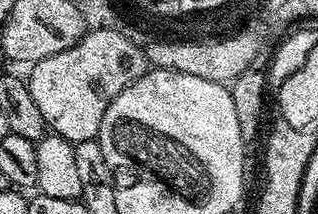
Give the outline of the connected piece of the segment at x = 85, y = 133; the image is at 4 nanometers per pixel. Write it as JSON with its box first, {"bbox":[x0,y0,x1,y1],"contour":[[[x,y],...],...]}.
{"bbox":[28,27,148,143],"contour":[[[94,27],[76,47],[33,62],[28,76],[30,94],[47,126],[71,143],[95,140],[112,99],[148,72],[145,57],[138,58],[138,53],[132,52],[132,47],[122,45],[121,37]]]}

